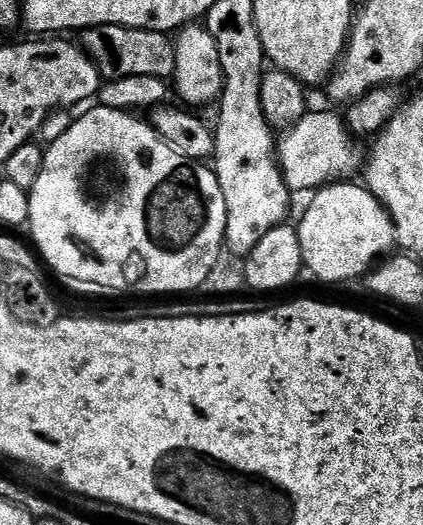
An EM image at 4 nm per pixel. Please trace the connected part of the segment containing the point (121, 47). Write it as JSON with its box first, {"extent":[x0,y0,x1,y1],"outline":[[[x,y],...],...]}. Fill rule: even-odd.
{"extent":[82,25,176,81],"outline":[[[105,25],[99,30],[86,30],[82,37],[84,37],[84,42],[82,41],[84,48],[98,65],[100,76],[104,80],[123,80],[127,77],[156,77],[159,80],[165,81],[174,76],[176,67],[175,46],[174,42],[164,33]]]}

